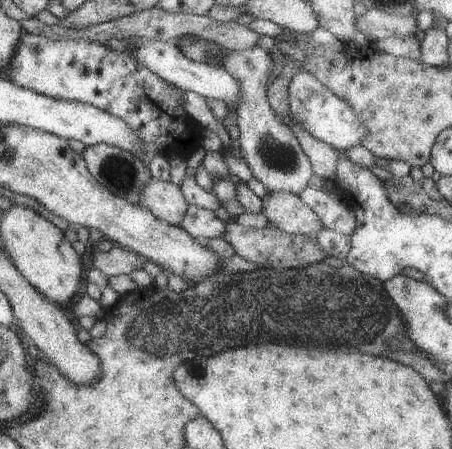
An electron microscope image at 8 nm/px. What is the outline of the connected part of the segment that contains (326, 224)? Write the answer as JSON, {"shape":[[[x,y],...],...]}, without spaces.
{"shape":[[[309,184],[297,197],[312,209],[324,228],[344,235],[352,234],[355,216],[339,192],[326,192]]]}

